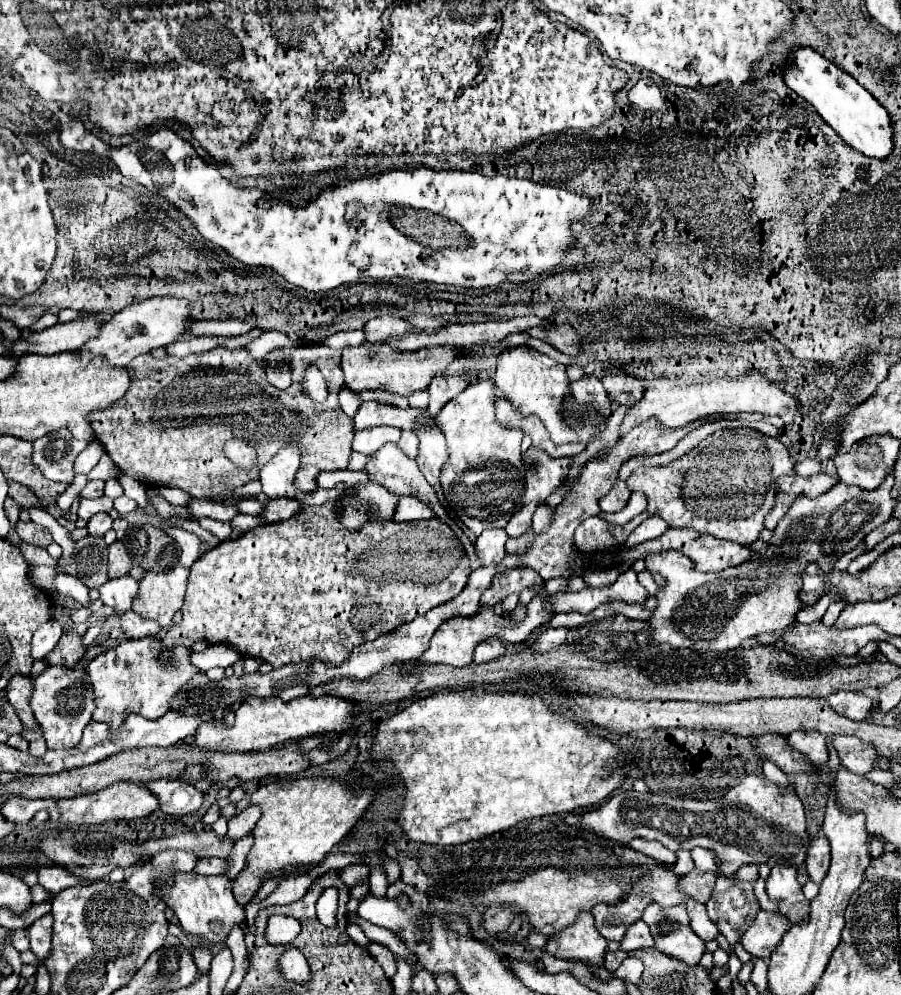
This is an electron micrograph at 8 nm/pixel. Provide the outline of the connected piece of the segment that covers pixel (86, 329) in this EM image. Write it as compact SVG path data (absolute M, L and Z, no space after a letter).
M83 314L79 320L73 322L63 322L63 324L55 324L39 334L33 334L29 340L17 340L11 348L13 356L23 356L23 354L59 354L59 352L75 352L81 348L81 344L85 344L85 340L91 340L93 336L97 336L97 328L101 326L99 314Z

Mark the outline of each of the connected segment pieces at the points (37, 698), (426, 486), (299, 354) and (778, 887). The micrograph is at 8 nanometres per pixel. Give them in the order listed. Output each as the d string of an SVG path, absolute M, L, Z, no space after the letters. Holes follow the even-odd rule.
M47 666L35 678L31 708L33 708L35 720L41 724L43 732L45 732L45 742L47 742L49 750L73 748L75 744L79 744L81 732L91 722L91 714L95 710L93 686L89 684L87 670L83 666L77 666L77 668Z
M385 444L383 448L379 448L379 452L375 452L375 454L369 458L369 464L365 466L365 472L369 472L371 482L377 482L377 484L389 488L389 492L397 492L397 496L399 496L399 494L411 494L411 496L417 496L421 502L429 504L429 506L433 508L433 512L437 514L437 518L443 520L445 524L449 524L453 531L456 532L457 537L461 541L466 554L470 559L472 570L482 567L481 561L477 558L477 553L475 552L475 545L470 542L463 530L449 518L449 514L445 512L445 508L441 506L441 502L439 502L439 498L437 498L435 488L421 476L419 468L417 468L417 462L411 460L411 458L407 458L405 452L401 452L401 448L399 448L397 444Z
M321 344L293 348L289 360L293 384L285 390L287 394L291 392L291 402L295 400L293 396L301 394L299 382L303 378L303 364L315 364L323 372L329 386L325 404L315 404L307 398L303 408L275 404L279 402L279 398L275 398L279 390L265 380L265 360L251 360L247 348L217 346L199 356L177 358L167 354L161 360L153 354L141 354L127 366L137 382L131 384L129 392L117 404L89 414L89 424L117 468L141 484L181 488L197 498L227 496L243 484L257 480L259 466L267 462L277 448L293 444L301 450L301 468L295 484L299 490L311 492L319 472L347 470L355 428L353 418L349 418L337 402L337 392L343 386L339 352ZM235 438L255 446L259 466L247 472L231 464L223 454L223 446Z
M775 864L765 882L769 898L779 904L779 912L785 914L791 924L799 924L807 918L809 900L803 896L801 884L797 882L797 868L789 868L789 864Z

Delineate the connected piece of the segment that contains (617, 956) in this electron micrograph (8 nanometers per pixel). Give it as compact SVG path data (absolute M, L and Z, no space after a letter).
M619 950L619 952L607 952L605 954L605 968L609 972L613 972L613 970L617 970L621 966L621 960L625 960L625 958L627 958L627 952L623 952L623 950Z

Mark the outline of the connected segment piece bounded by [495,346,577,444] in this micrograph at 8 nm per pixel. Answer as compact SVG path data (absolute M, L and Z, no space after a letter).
M511 346L501 350L501 354L497 356L495 384L501 390L501 394L521 410L523 416L529 414L539 416L545 422L549 438L555 444L577 442L577 434L563 424L563 414L561 414L563 398L569 394L569 378L565 374L563 364L553 362L547 354L541 354L531 346Z

